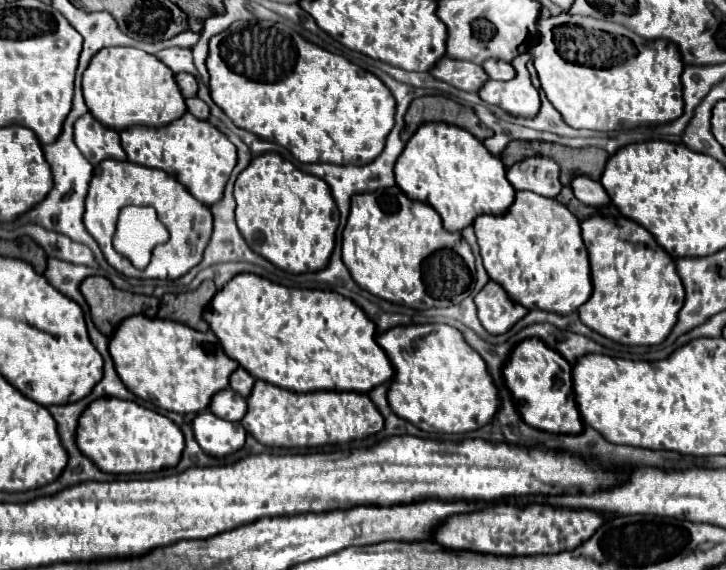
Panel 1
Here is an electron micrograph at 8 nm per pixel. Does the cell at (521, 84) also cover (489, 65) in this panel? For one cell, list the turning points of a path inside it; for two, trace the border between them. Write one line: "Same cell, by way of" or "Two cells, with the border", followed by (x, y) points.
Two cells, with the border (490, 79), (498, 81), (512, 80), (516, 76), (516, 72), (513, 68), (512, 63)

